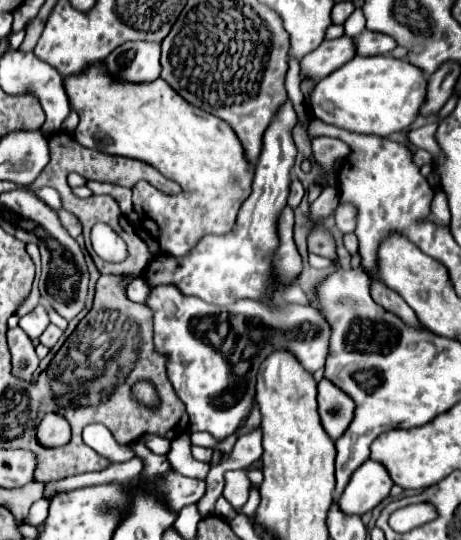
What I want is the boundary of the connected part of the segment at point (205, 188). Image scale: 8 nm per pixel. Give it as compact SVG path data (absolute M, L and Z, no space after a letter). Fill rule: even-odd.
M105 62L89 64L83 68L83 72L65 76L63 86L67 88L71 108L79 114L79 126L73 132L79 144L105 154L127 156L143 160L145 164L153 164L165 178L183 188L181 194L169 196L161 190L155 190L151 184L133 186L133 208L139 214L141 228L159 242L161 252L183 258L203 236L231 232L241 204L251 194L255 168L245 160L241 142L227 122L191 106L161 78L153 80L151 84L123 84L123 80L111 80L111 76L107 76Z

